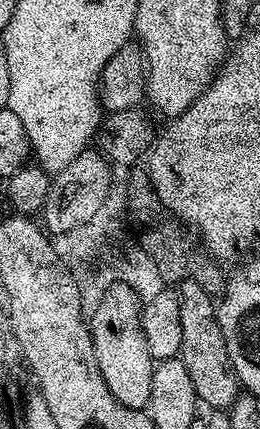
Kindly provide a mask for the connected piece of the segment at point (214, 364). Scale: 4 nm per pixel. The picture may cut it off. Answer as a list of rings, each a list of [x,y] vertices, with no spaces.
[[[184,283],[179,286],[178,296],[182,311],[182,347],[179,351],[180,362],[190,371],[194,382],[194,391],[201,402],[208,404],[209,410],[228,408],[239,397],[242,386],[232,369],[230,355],[226,351],[226,339],[222,339],[222,327],[218,327],[216,318],[217,302],[211,301],[209,294],[197,285]]]

